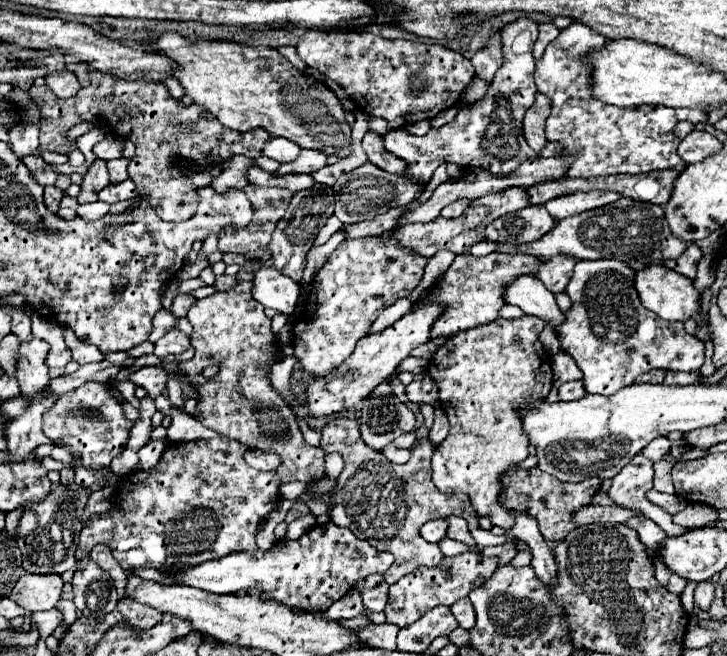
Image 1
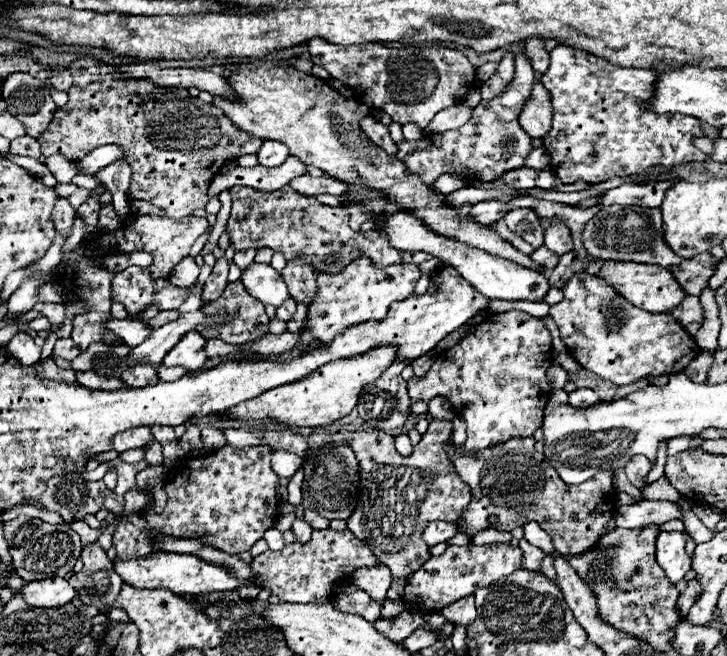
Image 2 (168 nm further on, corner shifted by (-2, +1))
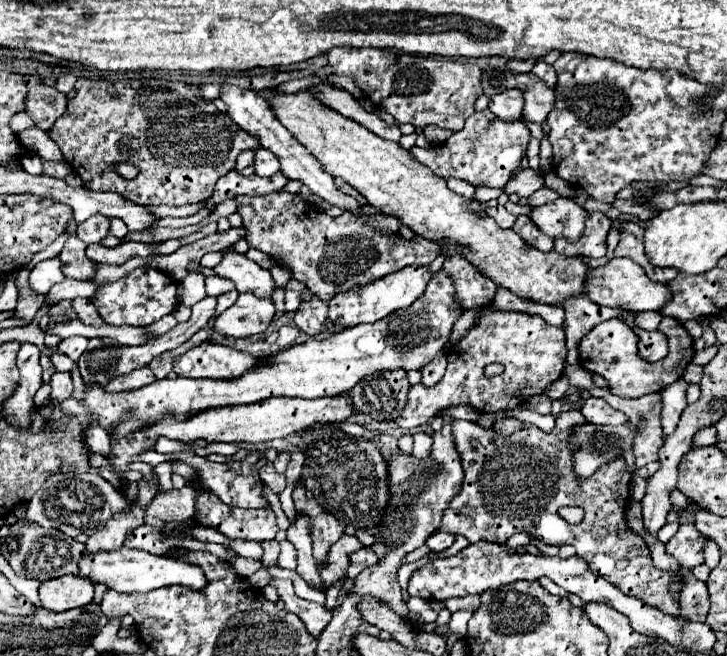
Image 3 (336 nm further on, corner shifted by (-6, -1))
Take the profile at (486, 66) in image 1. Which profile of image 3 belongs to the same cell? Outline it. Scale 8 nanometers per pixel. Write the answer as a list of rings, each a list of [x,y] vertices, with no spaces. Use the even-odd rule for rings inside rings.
[[[508,89],[508,91],[500,93],[500,95],[494,95],[490,99],[488,107],[502,121],[518,121],[522,117],[522,107],[524,107],[522,99],[524,97],[520,95],[520,91]]]

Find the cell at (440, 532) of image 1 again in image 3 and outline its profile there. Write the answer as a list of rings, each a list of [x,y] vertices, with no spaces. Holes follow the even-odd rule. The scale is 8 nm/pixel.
[[[434,533],[428,537],[426,545],[430,547],[430,551],[444,551],[454,543],[454,535],[452,533]]]

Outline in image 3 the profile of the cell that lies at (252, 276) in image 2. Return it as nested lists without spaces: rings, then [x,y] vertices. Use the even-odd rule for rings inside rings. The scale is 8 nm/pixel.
[[[234,249],[224,253],[224,259],[214,267],[214,273],[230,279],[238,293],[254,293],[256,297],[270,297],[274,293],[274,279],[270,271],[264,271],[260,265]]]

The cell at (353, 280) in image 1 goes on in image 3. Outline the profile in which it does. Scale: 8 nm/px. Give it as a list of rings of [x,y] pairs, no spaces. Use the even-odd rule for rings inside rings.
[[[404,267],[392,275],[386,275],[386,279],[378,279],[376,283],[370,283],[368,287],[356,287],[352,291],[340,293],[334,299],[328,301],[330,313],[328,319],[334,325],[342,327],[354,327],[358,323],[374,323],[384,319],[396,309],[404,309],[410,303],[414,303],[426,289],[428,281],[432,279],[432,273],[428,267]]]

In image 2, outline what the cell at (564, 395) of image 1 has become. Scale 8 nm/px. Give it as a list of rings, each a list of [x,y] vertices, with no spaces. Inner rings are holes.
[[[576,389],[576,391],[570,391],[568,393],[568,399],[574,407],[588,407],[588,405],[594,405],[596,401],[600,401],[600,397],[596,395],[596,391],[592,389]]]

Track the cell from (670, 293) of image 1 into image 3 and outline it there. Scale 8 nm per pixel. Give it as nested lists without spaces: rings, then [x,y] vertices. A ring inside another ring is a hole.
[[[614,257],[602,267],[588,269],[586,293],[588,293],[590,301],[594,301],[598,305],[622,309],[622,311],[658,311],[660,305],[668,303],[668,299],[672,297],[668,293],[668,287],[664,287],[662,283],[652,283],[646,277],[644,269],[628,257],[620,257],[620,259]]]

